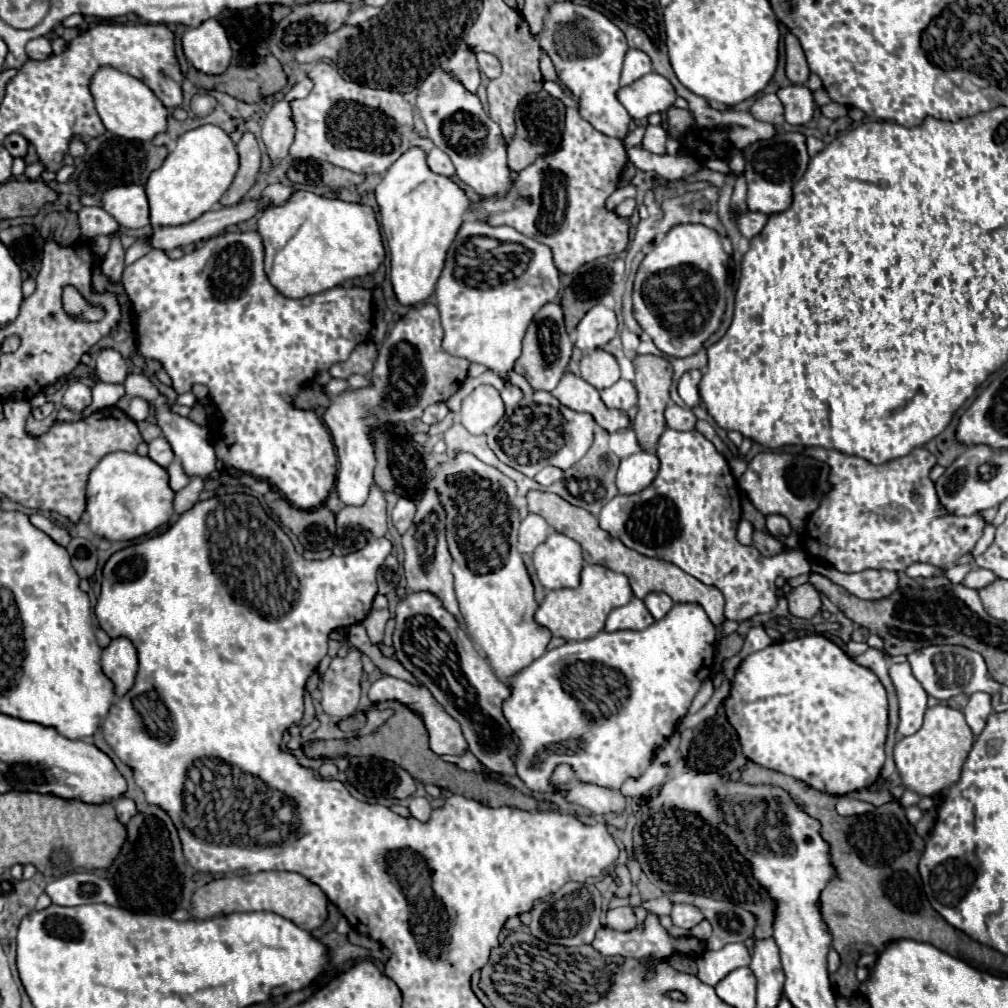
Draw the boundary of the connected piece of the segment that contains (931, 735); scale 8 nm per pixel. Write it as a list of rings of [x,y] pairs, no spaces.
[[[938,704],[926,710],[924,724],[916,734],[896,742],[894,762],[906,788],[918,792],[920,796],[932,796],[958,782],[964,760],[972,750],[972,744],[974,744],[974,734],[966,724],[964,714],[946,704]]]

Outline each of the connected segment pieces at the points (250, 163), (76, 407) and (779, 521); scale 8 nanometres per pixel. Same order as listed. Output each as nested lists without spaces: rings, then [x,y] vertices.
[[[244,134],[240,138],[240,142],[236,144],[236,150],[240,156],[240,170],[238,170],[232,186],[228,188],[228,192],[222,196],[222,200],[220,200],[222,206],[238,204],[246,196],[246,192],[254,186],[256,176],[260,172],[262,154],[260,154],[260,148],[258,148],[254,134]]]
[[[82,382],[70,384],[68,390],[66,390],[66,394],[64,394],[64,406],[70,408],[70,410],[74,410],[74,412],[84,410],[90,404],[90,400],[92,400],[92,392]]]
[[[766,516],[766,530],[770,536],[788,536],[790,534],[790,524],[784,516]]]

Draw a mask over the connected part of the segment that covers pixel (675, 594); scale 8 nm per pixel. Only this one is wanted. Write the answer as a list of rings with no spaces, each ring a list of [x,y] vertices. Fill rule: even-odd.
[[[528,492],[528,510],[534,512],[534,514],[540,514],[556,532],[566,534],[572,540],[576,540],[582,546],[582,554],[584,554],[584,560],[588,564],[600,564],[600,566],[606,566],[606,568],[610,568],[618,574],[624,574],[630,580],[630,586],[632,586],[632,592],[634,592],[636,598],[644,598],[650,592],[664,592],[676,604],[686,604],[686,602],[700,604],[706,610],[708,618],[712,620],[712,624],[716,628],[720,628],[724,624],[724,620],[726,620],[726,616],[724,616],[724,596],[718,588],[698,582],[696,578],[688,576],[686,572],[682,572],[678,566],[674,566],[670,562],[652,560],[652,558],[640,556],[638,552],[632,552],[630,548],[620,544],[620,540],[608,536],[608,532],[604,532],[598,526],[598,520],[590,512],[584,512],[584,508],[576,508],[556,494]]]

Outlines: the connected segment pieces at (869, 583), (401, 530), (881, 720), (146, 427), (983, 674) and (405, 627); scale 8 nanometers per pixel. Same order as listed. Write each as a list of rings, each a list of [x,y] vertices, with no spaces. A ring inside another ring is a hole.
[[[812,562],[812,572],[818,572],[830,578],[834,584],[846,588],[850,594],[864,598],[864,600],[884,598],[898,588],[898,574],[890,570],[888,572],[864,570],[856,574],[844,574],[844,572],[836,572],[834,568],[824,568],[824,564]]]
[[[400,498],[396,508],[392,510],[392,524],[400,536],[404,536],[406,530],[412,526],[414,512],[416,512],[416,506],[412,504],[412,500],[404,500],[404,498]]]
[[[754,626],[746,636],[740,654],[736,654],[724,664],[724,672],[724,684],[714,691],[697,716],[691,718],[691,715],[688,715],[678,722],[678,731],[693,729],[713,718],[717,714],[719,704],[728,696],[724,700],[726,718],[730,726],[738,732],[742,754],[748,760],[764,768],[798,778],[808,786],[832,796],[844,796],[856,790],[870,788],[878,780],[884,764],[884,742],[888,732],[886,690],[880,680],[876,680],[874,672],[868,672],[868,668],[860,668],[834,642],[824,636],[806,636],[800,640],[774,644],[774,640],[766,634],[764,626]]]
[[[138,422],[138,430],[140,430],[140,434],[142,434],[144,442],[148,442],[148,440],[154,440],[154,438],[162,436],[162,430],[160,430],[156,424],[150,424],[150,422]]]
[[[926,646],[920,648],[912,654],[908,654],[908,662],[912,666],[912,674],[916,680],[924,686],[924,690],[938,698],[938,700],[948,700],[960,692],[972,694],[972,692],[990,692],[994,696],[994,704],[998,704],[998,694],[1000,694],[1000,684],[996,684],[986,670],[984,658],[978,652],[972,652],[964,646]]]
[[[412,592],[398,602],[394,652],[396,660],[432,692],[450,716],[460,722],[468,740],[468,750],[488,770],[514,776],[510,756],[516,752],[516,736],[500,712],[502,700],[510,696],[510,688],[494,674],[486,658],[474,650],[466,630],[460,628],[460,624],[456,624],[444,608],[440,608],[440,600],[436,600],[436,596],[428,596],[428,592]]]

